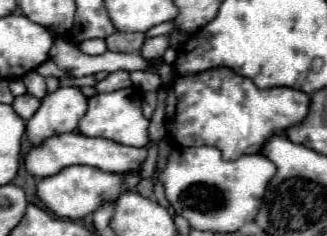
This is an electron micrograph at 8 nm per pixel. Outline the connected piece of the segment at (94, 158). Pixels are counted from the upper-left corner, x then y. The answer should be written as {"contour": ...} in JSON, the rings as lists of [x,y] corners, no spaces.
{"contour":[[[59,133],[53,135],[49,139],[45,139],[39,145],[33,145],[29,149],[29,153],[25,155],[25,169],[33,175],[33,177],[49,177],[59,173],[65,167],[71,165],[89,165],[89,167],[97,167],[101,171],[109,171],[109,173],[127,173],[133,169],[139,169],[141,163],[147,157],[147,149],[145,147],[127,147],[127,145],[119,145],[119,143],[111,143],[109,139],[101,139],[101,137],[85,137],[81,133]]]}

